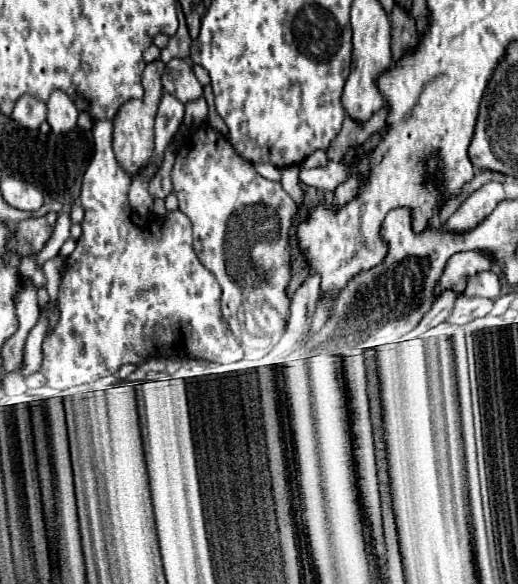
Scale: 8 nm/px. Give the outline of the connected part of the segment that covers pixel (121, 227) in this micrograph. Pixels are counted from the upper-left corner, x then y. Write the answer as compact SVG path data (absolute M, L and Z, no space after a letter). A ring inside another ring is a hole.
M96 121L94 123L94 157L84 173L84 181L82 181L82 193L80 193L80 203L84 207L84 219L82 219L82 237L76 241L76 249L74 253L66 259L64 265L64 273L62 273L62 283L60 283L60 291L58 291L58 309L60 309L60 319L56 323L56 327L50 331L50 335L46 335L44 343L42 343L42 367L40 371L44 373L46 381L50 387L56 389L68 389L74 385L82 385L82 383L92 383L104 375L114 375L122 365L132 363L132 365L140 365L150 357L180 357L180 359L204 359L204 361L216 361L216 363L232 363L232 361L240 361L244 357L242 347L238 345L238 341L234 339L234 335L230 333L230 327L226 325L226 321L222 319L220 313L220 285L214 279L214 275L200 263L200 259L196 257L194 249L192 249L192 225L190 219L182 213L182 211L168 211L162 219L156 217L142 217L138 215L130 205L128 205L128 175L118 167L116 159L114 159L114 151L112 151L112 123L108 121Z

